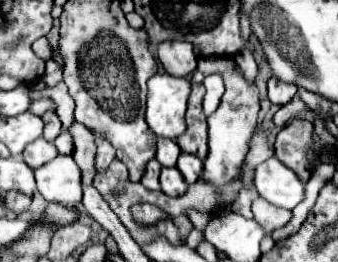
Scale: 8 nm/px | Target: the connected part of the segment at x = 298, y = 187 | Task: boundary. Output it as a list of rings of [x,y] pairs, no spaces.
[[[270,157],[256,167],[254,184],[260,197],[276,207],[293,210],[298,203],[304,201],[306,185],[276,157]]]

